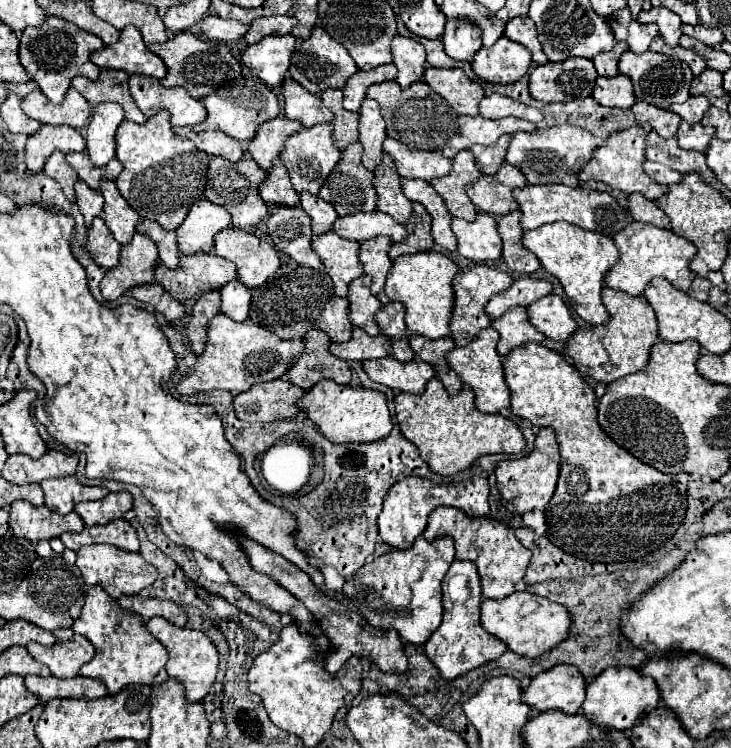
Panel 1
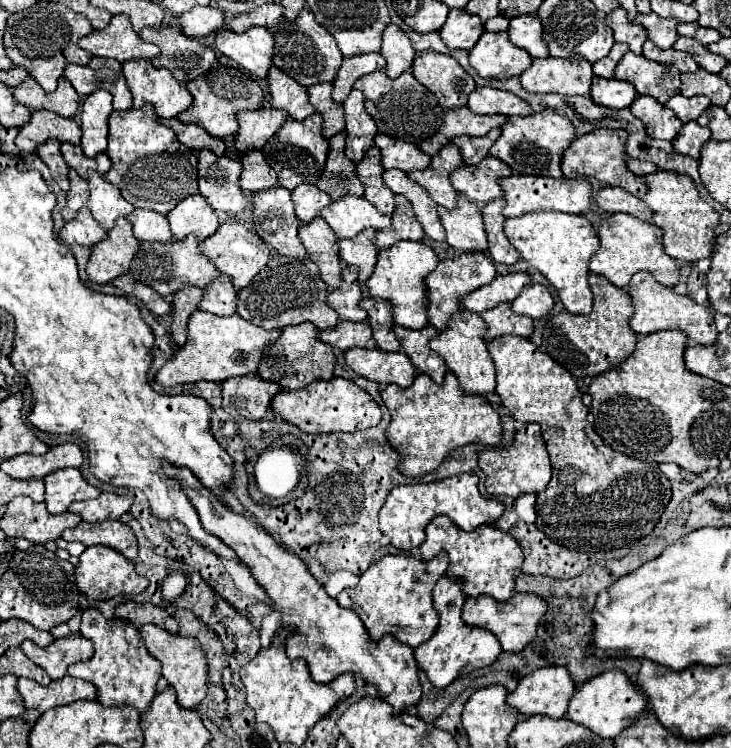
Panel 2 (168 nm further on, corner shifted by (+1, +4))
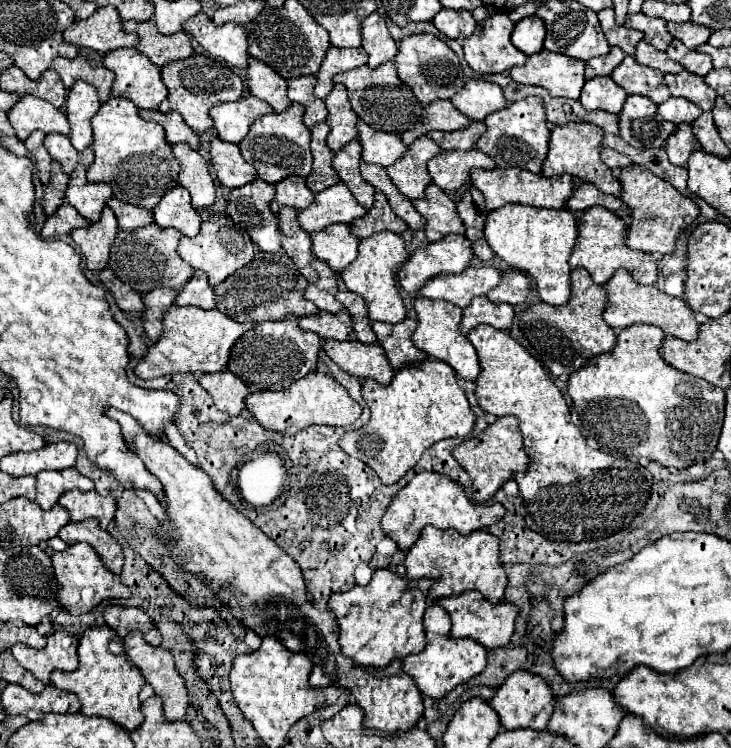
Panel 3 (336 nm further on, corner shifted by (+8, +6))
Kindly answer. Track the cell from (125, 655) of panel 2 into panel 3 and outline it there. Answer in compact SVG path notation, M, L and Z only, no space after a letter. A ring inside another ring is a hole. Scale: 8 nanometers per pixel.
M108 626L90 628L84 632L80 646L80 666L74 672L52 672L50 684L54 688L62 688L66 692L72 692L80 698L80 712L86 716L102 716L118 726L122 726L128 732L134 732L142 724L142 712L140 712L140 700L138 692L144 686L144 676L140 676L140 670L124 656L122 638L112 632Z

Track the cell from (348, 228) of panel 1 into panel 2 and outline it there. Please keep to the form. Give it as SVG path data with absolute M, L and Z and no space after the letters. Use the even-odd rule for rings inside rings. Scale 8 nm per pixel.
M345 196L331 206L321 210L323 220L335 230L339 238L355 238L367 228L385 230L391 226L391 216L385 216L375 210L365 198Z

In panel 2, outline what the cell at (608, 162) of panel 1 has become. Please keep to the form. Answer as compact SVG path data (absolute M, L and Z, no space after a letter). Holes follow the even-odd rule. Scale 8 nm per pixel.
M597 128L589 134L577 136L575 142L571 142L571 146L563 154L563 162L561 162L563 176L565 178L579 178L579 176L597 178L599 182L603 182L607 186L619 186L619 188L625 188L627 192L635 194L637 198L643 198L647 194L647 182L643 176L637 176L627 168L625 144L627 144L627 132L625 130Z

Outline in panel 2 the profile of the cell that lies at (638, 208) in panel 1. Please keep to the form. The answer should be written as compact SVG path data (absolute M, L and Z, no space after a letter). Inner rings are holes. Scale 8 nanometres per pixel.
M605 186L599 190L599 194L595 196L595 202L601 210L615 214L615 212L625 212L631 214L635 218L641 220L653 220L653 210L645 206L643 200L639 200L637 196L629 194L623 188L613 188L613 186Z

